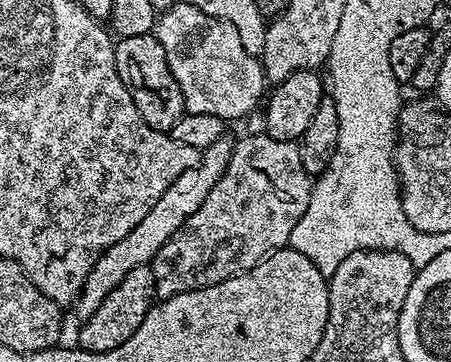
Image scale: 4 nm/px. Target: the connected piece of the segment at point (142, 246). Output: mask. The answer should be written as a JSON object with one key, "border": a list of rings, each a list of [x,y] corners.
{"border":[[[225,134],[221,140],[214,142],[214,146],[203,149],[195,168],[182,170],[182,174],[178,174],[178,178],[174,178],[174,182],[166,186],[166,194],[162,194],[162,198],[158,198],[158,202],[150,206],[150,214],[146,214],[146,218],[142,218],[142,222],[138,222],[138,226],[134,226],[134,230],[130,230],[130,234],[122,238],[122,242],[114,242],[114,246],[110,246],[110,250],[106,250],[98,258],[98,262],[94,262],[90,274],[86,274],[86,282],[79,296],[74,301],[77,321],[88,320],[90,314],[94,314],[98,306],[102,306],[102,298],[106,298],[106,294],[110,294],[110,290],[114,290],[114,286],[118,286],[118,282],[122,282],[122,278],[130,274],[130,270],[151,265],[158,250],[166,246],[168,239],[184,225],[186,218],[190,218],[190,214],[194,214],[194,210],[198,210],[198,206],[206,202],[210,190],[218,186],[218,178],[226,174],[226,166],[230,164],[233,147],[233,137]]]}

